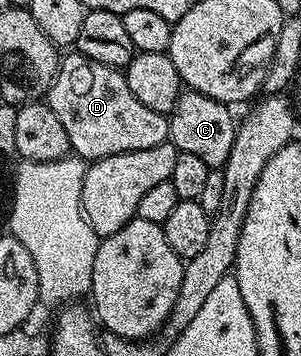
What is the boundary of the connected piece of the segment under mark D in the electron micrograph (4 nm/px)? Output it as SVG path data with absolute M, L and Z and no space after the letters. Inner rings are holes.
M78 52L62 55L53 84L46 92L45 103L61 120L71 150L83 160L117 156L117 152L141 152L141 148L157 148L157 144L169 138L168 115L145 108L145 104L129 92L127 75L122 69L97 64L97 60L89 60Z

